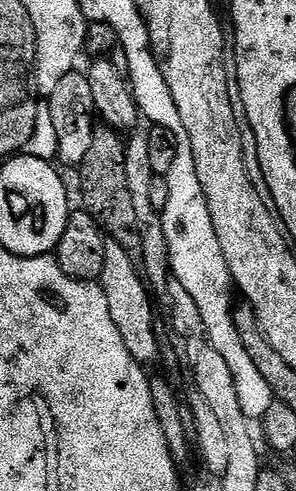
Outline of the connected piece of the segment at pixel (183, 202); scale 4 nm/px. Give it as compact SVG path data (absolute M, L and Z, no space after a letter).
M151 54L145 55L144 64L132 64L126 68L126 79L136 99L136 105L140 108L141 117L145 121L149 120L149 125L164 128L172 133L172 141L176 147L174 166L170 166L170 174L167 176L169 197L166 208L162 211L171 275L178 282L182 282L182 286L186 286L186 294L194 298L214 350L218 350L218 354L222 354L223 360L226 361L226 366L230 366L238 398L242 401L242 410L253 417L261 418L266 414L274 397L266 378L262 378L262 374L258 374L258 369L254 367L246 346L242 346L242 338L238 338L238 326L234 326L234 285L230 266L226 266L226 254L222 254L218 234L214 234L214 222L210 222L210 206L206 206L206 194L202 194L202 182L198 182L198 170L194 167L190 138L186 138L186 126L182 126L182 118L178 118L178 106L174 106L174 98L170 98L170 90Z

